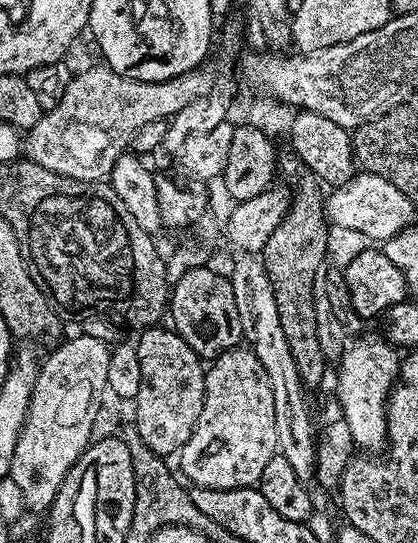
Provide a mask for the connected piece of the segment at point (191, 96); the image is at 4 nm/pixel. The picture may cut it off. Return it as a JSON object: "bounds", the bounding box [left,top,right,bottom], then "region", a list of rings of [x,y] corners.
{"bounds":[24,64,198,184],"region":[[[104,64],[93,66],[82,74],[74,73],[59,104],[44,111],[24,135],[24,157],[47,168],[47,172],[58,179],[73,184],[108,179],[113,165],[130,149],[135,132],[139,132],[143,124],[160,118],[169,120],[198,99],[197,77],[196,73],[191,73],[162,82],[144,82],[131,80]]]}

